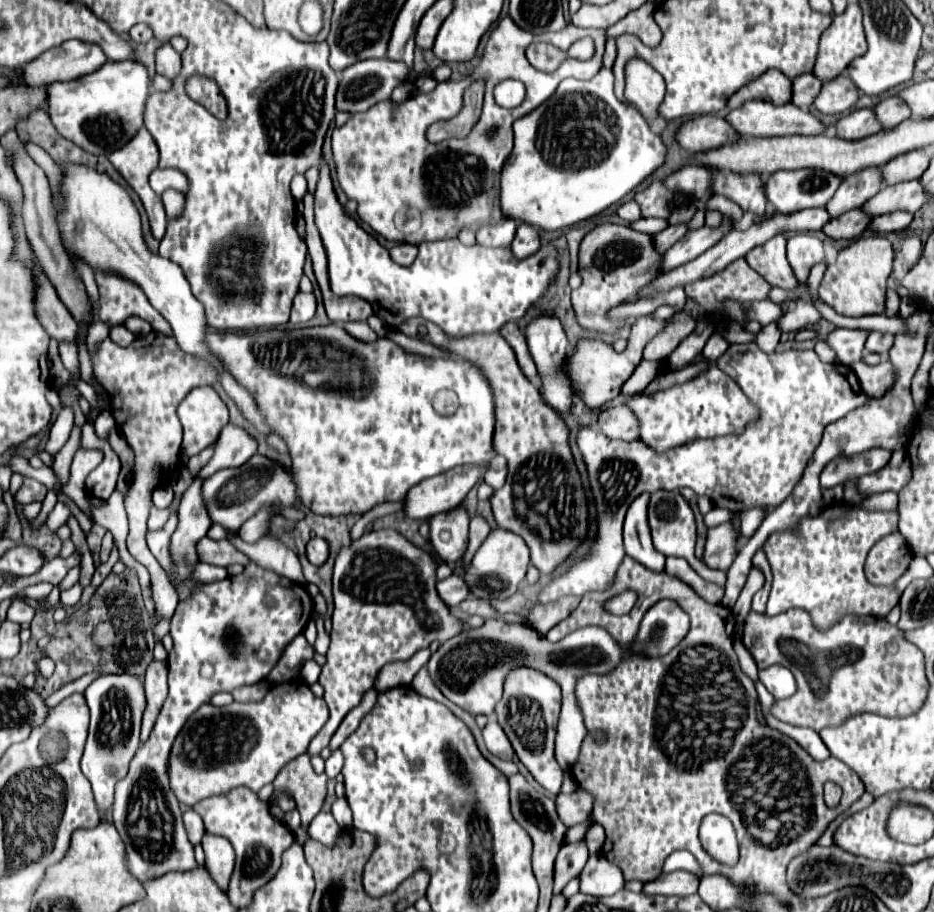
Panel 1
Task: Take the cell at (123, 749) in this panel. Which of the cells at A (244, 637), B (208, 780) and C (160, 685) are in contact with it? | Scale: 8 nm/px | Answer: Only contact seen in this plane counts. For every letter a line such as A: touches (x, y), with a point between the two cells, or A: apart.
A: touches (122, 778)
B: apart
C: touches (143, 712)

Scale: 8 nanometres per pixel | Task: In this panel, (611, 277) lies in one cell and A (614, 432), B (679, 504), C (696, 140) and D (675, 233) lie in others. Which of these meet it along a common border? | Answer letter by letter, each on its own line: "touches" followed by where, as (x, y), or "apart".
A: apart
B: apart
C: apart
D: touches (654, 247)

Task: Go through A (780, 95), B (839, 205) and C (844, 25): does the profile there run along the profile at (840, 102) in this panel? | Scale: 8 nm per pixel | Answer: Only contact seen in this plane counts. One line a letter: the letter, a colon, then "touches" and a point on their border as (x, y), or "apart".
A: apart
B: apart
C: touches (834, 77)

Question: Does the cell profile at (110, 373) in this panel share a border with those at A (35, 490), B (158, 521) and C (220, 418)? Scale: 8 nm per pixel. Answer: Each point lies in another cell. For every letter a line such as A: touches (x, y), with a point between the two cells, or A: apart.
A: apart
B: touches (148, 517)
C: touches (180, 421)

